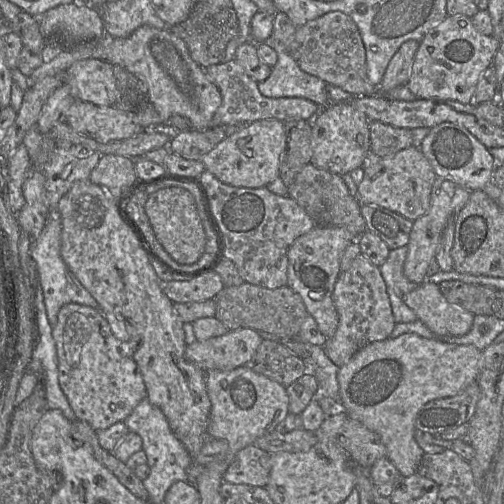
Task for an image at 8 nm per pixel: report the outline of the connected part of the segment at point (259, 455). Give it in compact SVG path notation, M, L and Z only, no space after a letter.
M249 445L241 449L228 466L224 481L265 487L271 471L270 453Z

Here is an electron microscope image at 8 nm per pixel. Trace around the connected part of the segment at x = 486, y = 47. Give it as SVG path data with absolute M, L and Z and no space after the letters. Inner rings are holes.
M460 14L448 15L420 41L406 86L418 98L474 103L479 77L488 66L494 64L499 43L500 40L493 35L479 32L471 18Z

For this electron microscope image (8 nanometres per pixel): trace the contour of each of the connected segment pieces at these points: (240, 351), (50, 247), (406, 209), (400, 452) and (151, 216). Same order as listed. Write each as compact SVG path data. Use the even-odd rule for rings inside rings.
M251 328L231 330L207 340L187 345L185 357L205 372L232 370L246 365L263 341L260 333Z
M51 212L40 236L31 244L31 255L36 262L38 279L43 290L44 303L50 325L54 327L58 321L58 312L62 306L77 303L99 309L99 304L90 292L80 283L61 257L62 224L60 218Z
M413 145L391 155L372 156L363 165L359 176L358 199L361 204L379 205L414 221L430 207L436 177L427 157Z
M402 333L396 338L386 338L366 344L351 359L339 367L337 378L340 403L349 418L360 421L377 433L387 450L387 457L402 477L418 473L424 455L415 440L415 420L419 410L429 401L454 396L477 381L482 351L474 345L455 344L437 338L424 338L416 333Z
M165 187L152 193L145 204L145 212L151 232L159 246L173 261L182 265L192 265L203 255L206 234L203 219L200 218L194 196L178 187Z

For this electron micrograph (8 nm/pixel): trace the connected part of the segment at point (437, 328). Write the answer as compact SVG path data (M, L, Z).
M427 279L402 299L436 337L462 336L472 327L474 314L448 302L439 285Z

